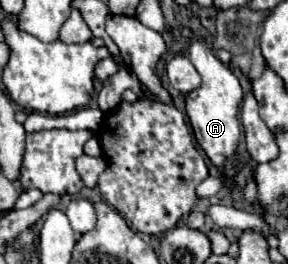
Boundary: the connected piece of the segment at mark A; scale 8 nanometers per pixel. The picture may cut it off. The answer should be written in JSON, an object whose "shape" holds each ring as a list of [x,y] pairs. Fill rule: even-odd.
{"shape":[[[195,40],[189,48],[189,58],[193,62],[193,66],[197,68],[199,76],[201,76],[201,86],[197,90],[193,90],[191,94],[185,96],[187,102],[187,116],[195,134],[197,144],[205,150],[205,154],[209,156],[209,160],[217,166],[223,168],[225,162],[235,156],[239,138],[241,138],[241,124],[239,124],[239,104],[243,100],[243,92],[241,92],[241,84],[239,80],[233,76],[233,72],[219,60],[215,58],[215,54],[211,52],[211,48],[201,42]]]}

